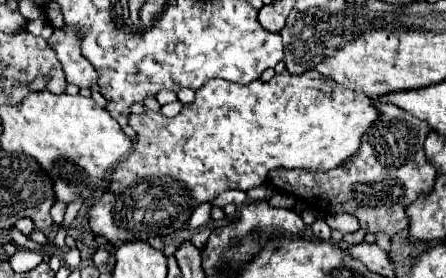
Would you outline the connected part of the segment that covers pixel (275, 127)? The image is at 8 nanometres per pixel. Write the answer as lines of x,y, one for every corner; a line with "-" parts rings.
316,70
304,72
300,76
292,76
288,72
282,72
282,74
276,74
270,82
254,80
252,84
246,84
246,86
226,82
226,80
218,80
218,78
208,80
208,84
204,84
200,90
196,90
194,102
184,106
182,112
174,118
166,118
162,112
152,112
152,110
144,110
142,114
130,114
128,124
134,128
134,132
138,136
134,150
128,156
124,156
124,160
120,160
120,164
116,164
116,170
112,170
112,180
108,182
106,192
102,196
98,196
94,200
94,204
90,206
90,212
88,212
90,228
96,236
104,236
110,242
130,242
130,240
150,240
156,236
170,236
176,230
184,228
184,224
188,222
188,214
194,208
198,208
200,204
212,202
224,190
236,190
238,188
238,190
248,192
250,188
262,186
266,182
268,172
274,168
304,168
304,170
312,170
312,172
316,172
316,170
326,172
326,170
332,170
332,168
344,164
344,160
348,160
350,156
354,156
358,152
362,134
374,124
376,118
378,118
378,110
372,106
372,100
368,96
364,96
364,92
348,90
348,88
320,76

